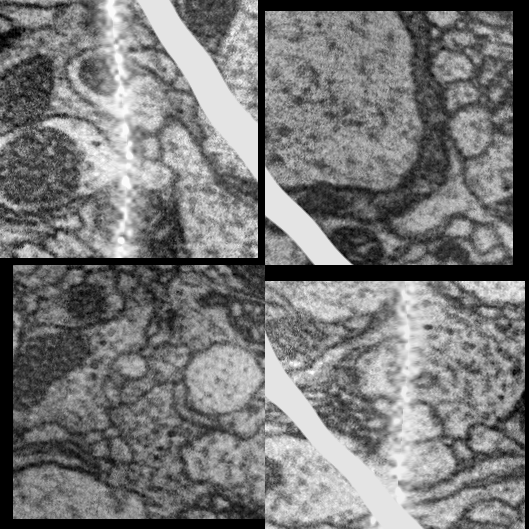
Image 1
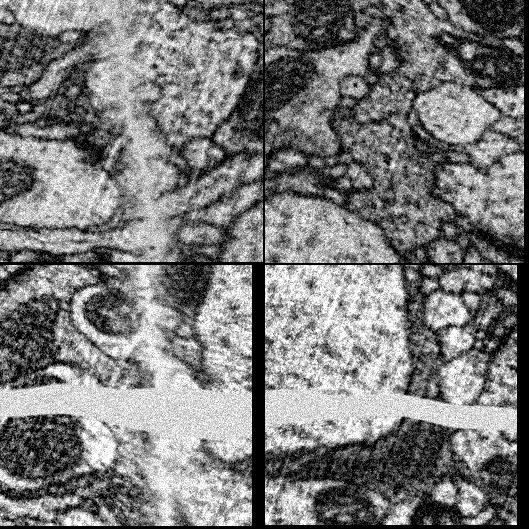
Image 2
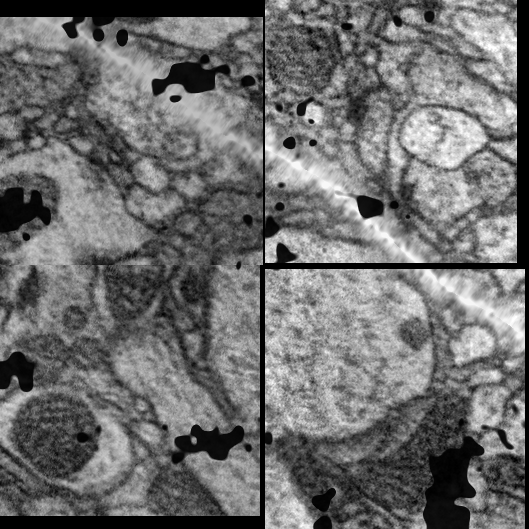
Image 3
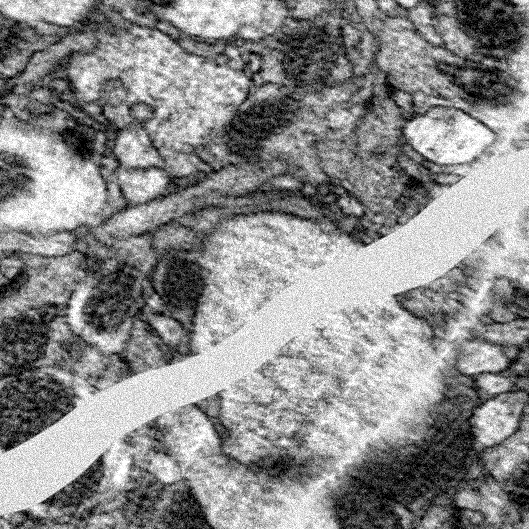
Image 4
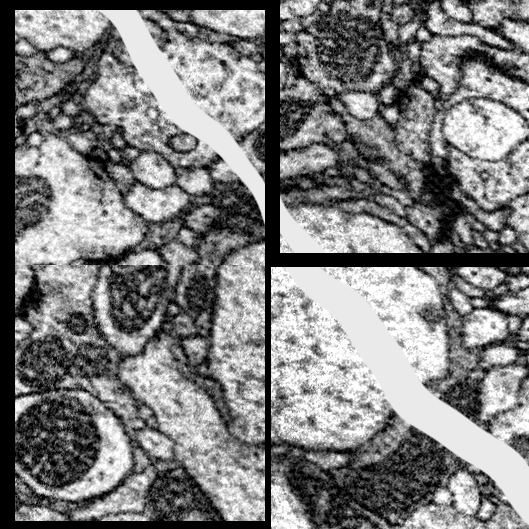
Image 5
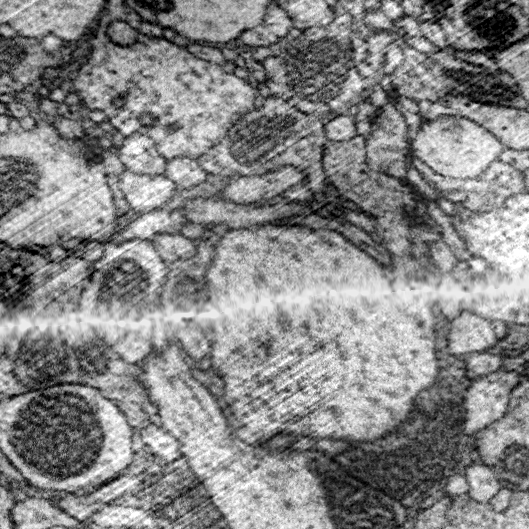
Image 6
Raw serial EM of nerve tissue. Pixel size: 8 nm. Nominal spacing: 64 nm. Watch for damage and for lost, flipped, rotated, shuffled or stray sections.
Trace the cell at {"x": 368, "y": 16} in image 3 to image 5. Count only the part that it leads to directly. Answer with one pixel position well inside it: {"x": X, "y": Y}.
{"x": 402, "y": 14}

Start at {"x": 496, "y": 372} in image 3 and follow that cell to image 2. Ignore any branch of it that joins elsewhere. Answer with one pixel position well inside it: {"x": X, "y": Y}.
{"x": 452, "y": 341}

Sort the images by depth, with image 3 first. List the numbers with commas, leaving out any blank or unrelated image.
3, 5, 6, 4, 2, 1

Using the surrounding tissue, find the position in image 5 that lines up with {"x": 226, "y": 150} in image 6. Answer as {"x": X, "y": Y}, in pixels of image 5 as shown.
{"x": 254, "y": 152}

